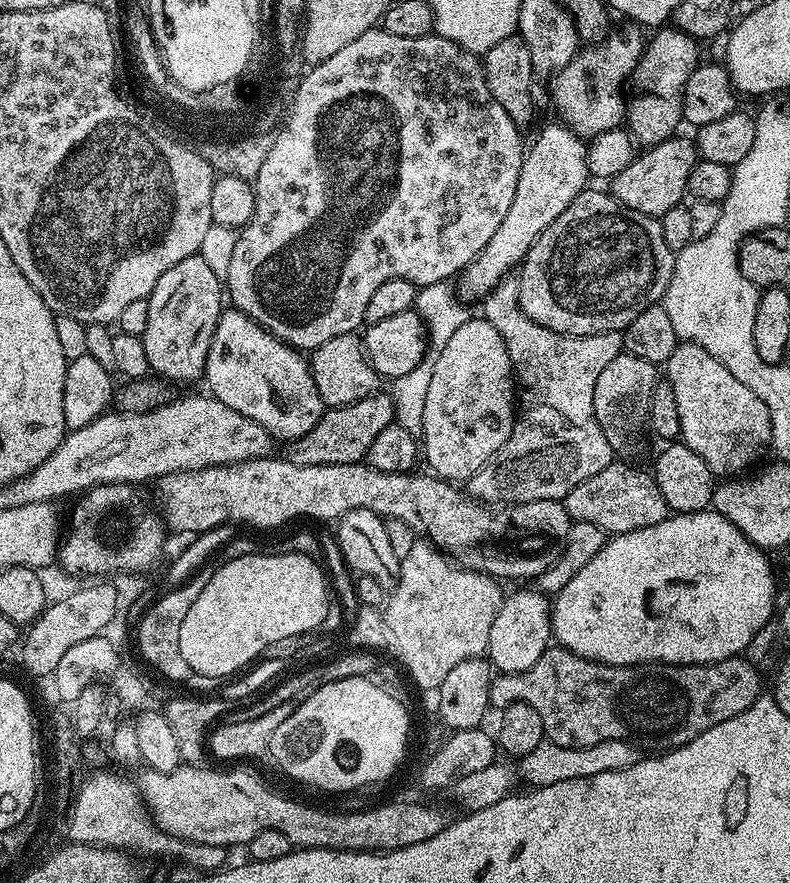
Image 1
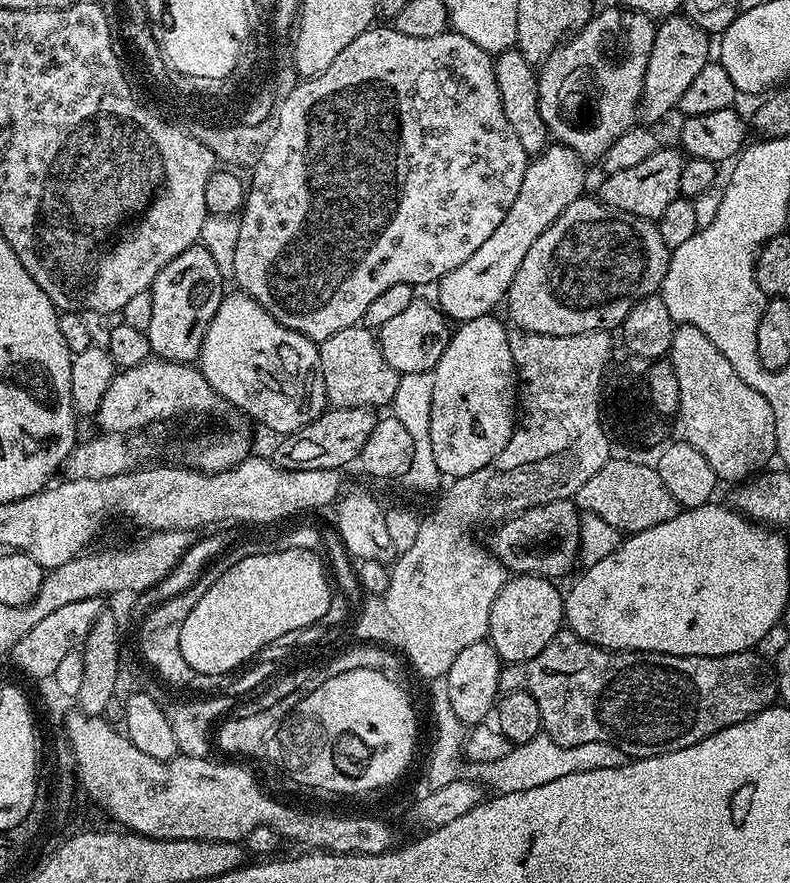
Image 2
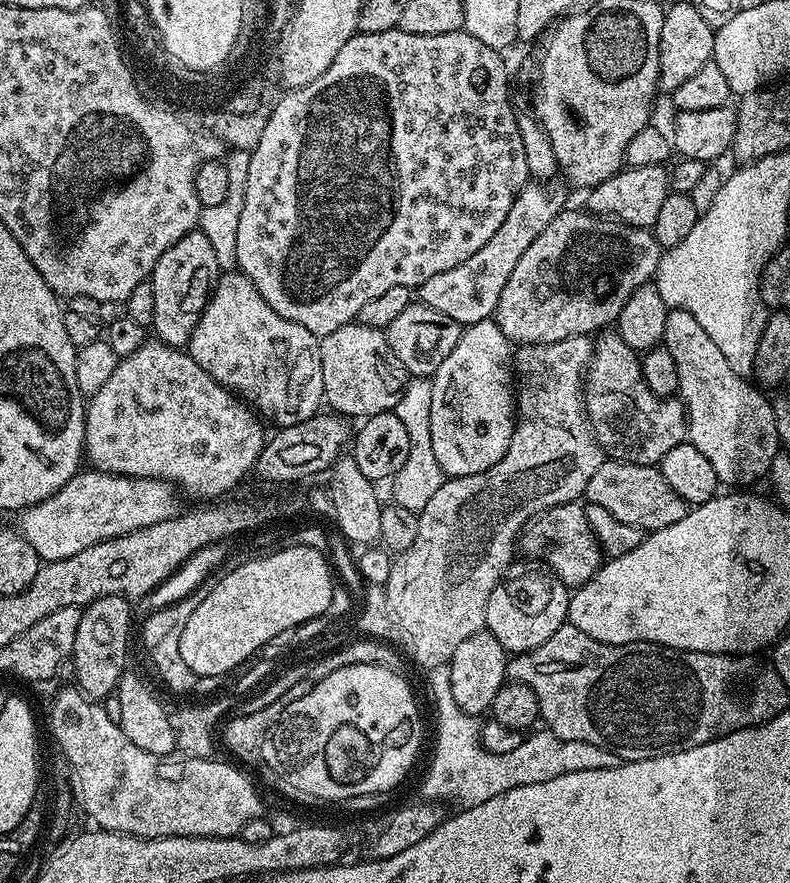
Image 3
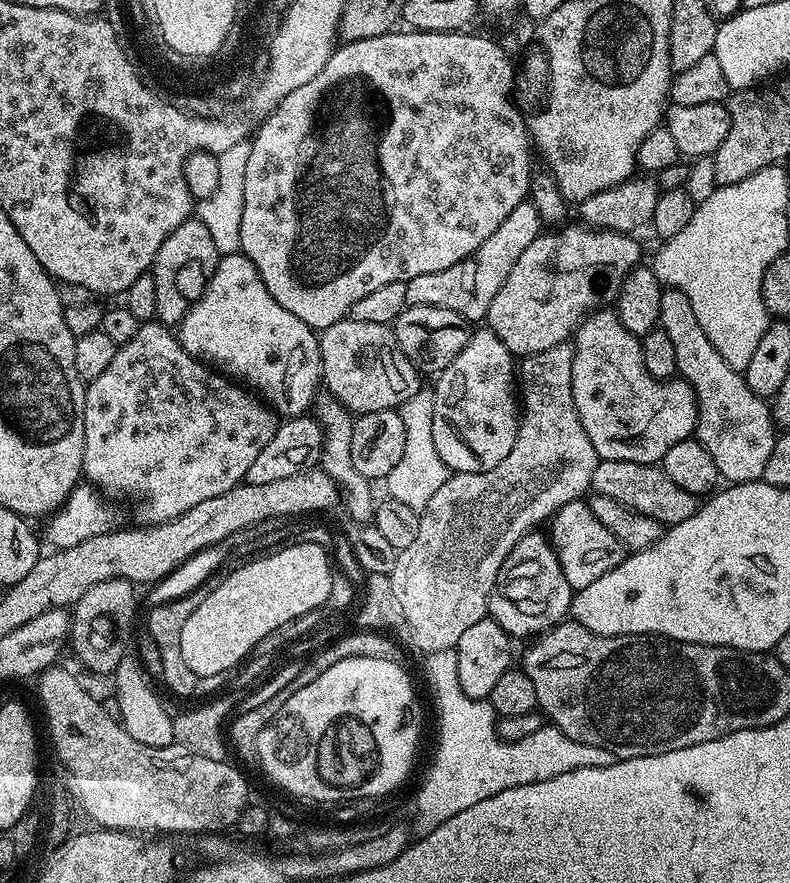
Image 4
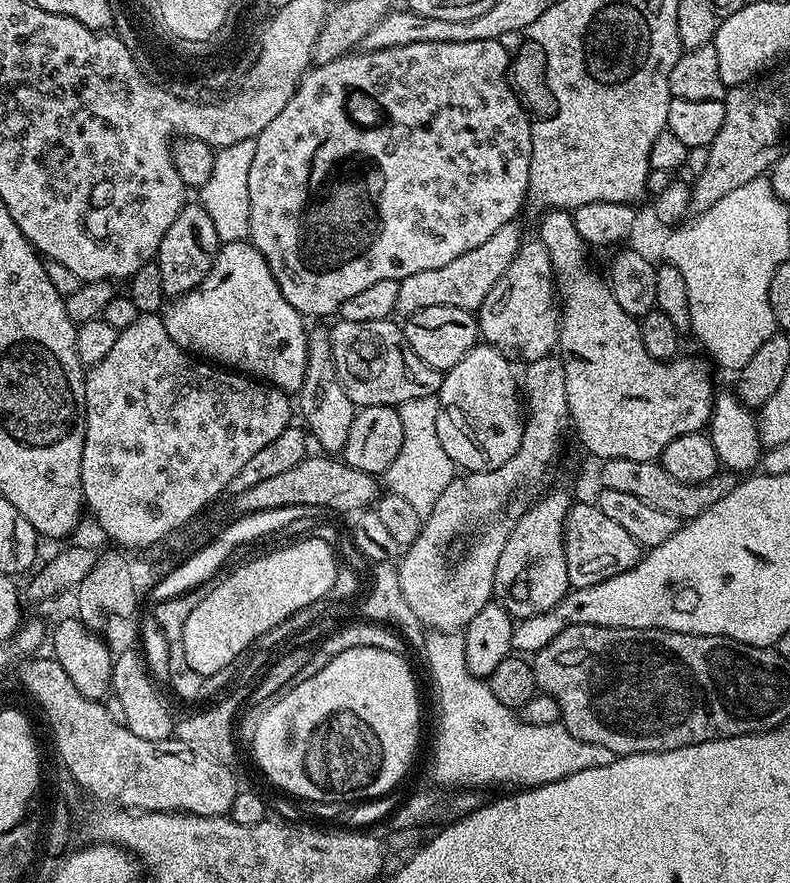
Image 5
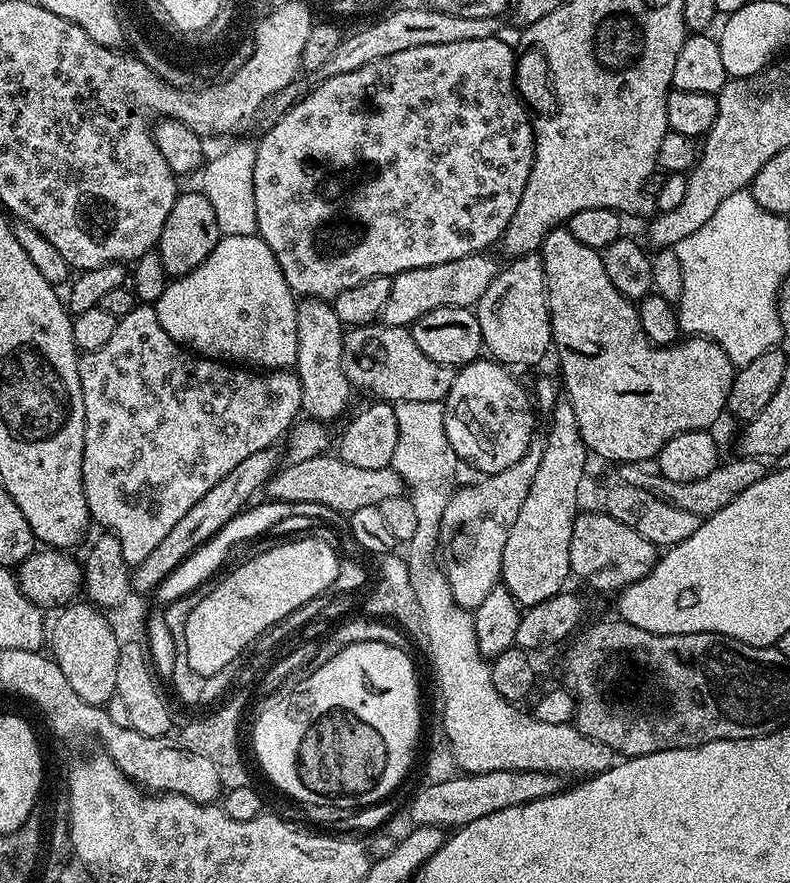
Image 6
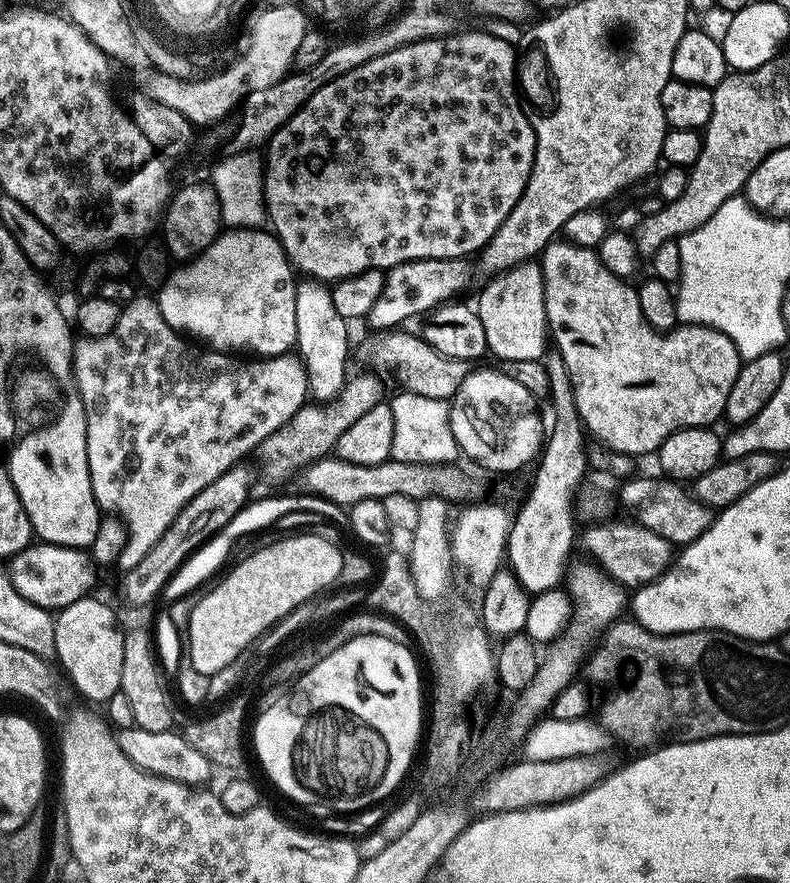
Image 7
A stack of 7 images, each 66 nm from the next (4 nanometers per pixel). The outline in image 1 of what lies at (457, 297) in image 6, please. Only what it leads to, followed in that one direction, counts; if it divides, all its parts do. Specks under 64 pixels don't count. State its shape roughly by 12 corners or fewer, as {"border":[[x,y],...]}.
{"border":[[548,124],[502,226],[458,277],[483,301],[589,187],[588,146]]}

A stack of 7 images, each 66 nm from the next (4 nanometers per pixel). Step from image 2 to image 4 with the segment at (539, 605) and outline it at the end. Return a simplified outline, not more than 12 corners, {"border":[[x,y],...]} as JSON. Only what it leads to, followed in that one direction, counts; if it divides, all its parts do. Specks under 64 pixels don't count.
{"border":[[552,541],[510,550],[488,616],[513,638],[569,615],[574,590]]}

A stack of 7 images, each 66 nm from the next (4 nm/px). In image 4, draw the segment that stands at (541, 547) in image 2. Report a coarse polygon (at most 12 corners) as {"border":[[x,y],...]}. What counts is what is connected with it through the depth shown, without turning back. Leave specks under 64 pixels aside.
{"border":[[590,510],[551,516],[552,549],[573,590],[624,561],[624,544]]}

